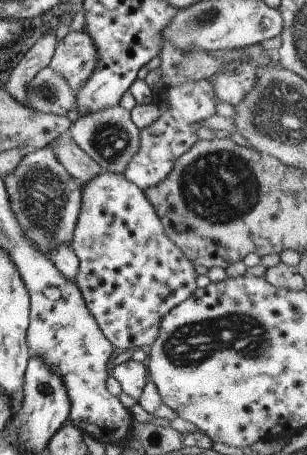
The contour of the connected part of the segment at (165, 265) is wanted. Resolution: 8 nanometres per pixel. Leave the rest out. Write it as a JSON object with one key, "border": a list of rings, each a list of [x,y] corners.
{"border":[[[101,171],[80,187],[80,208],[70,243],[79,262],[74,282],[100,332],[114,348],[147,349],[158,336],[161,318],[194,292],[197,274],[182,251],[166,238],[143,191],[123,174]]]}

